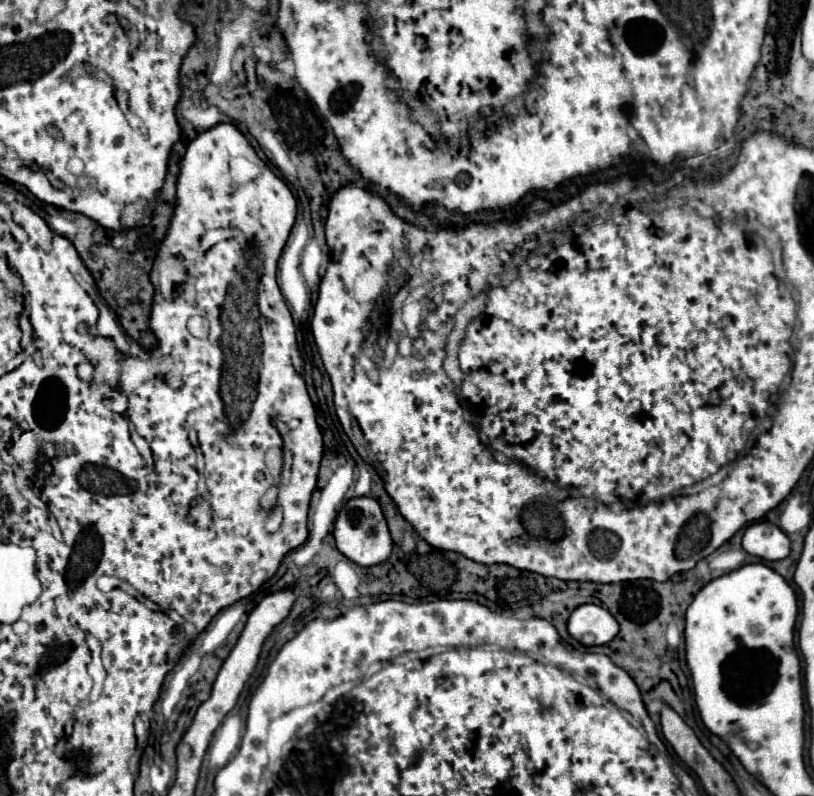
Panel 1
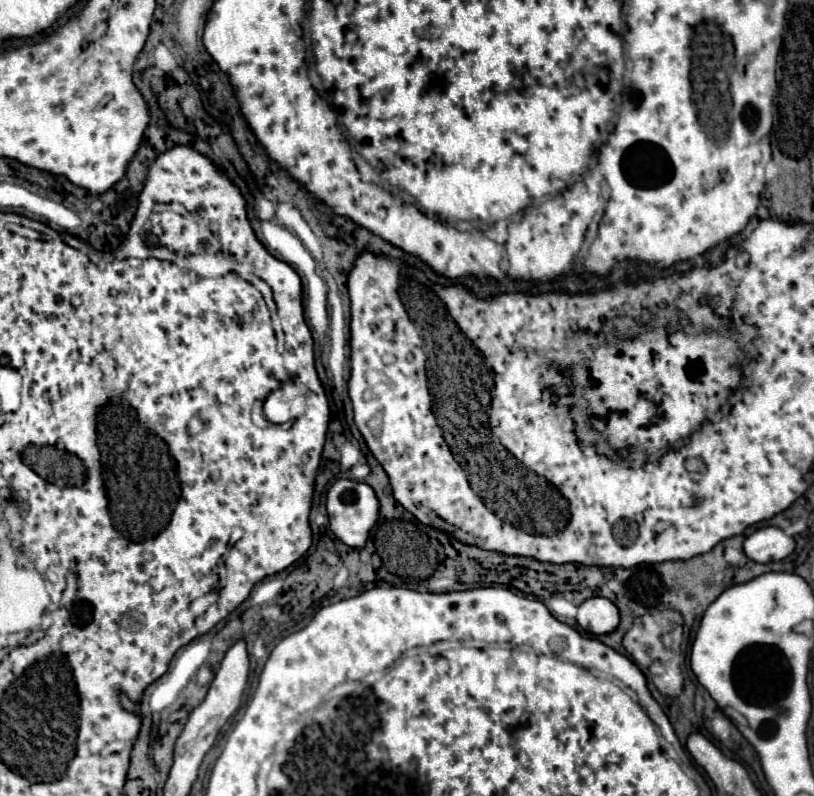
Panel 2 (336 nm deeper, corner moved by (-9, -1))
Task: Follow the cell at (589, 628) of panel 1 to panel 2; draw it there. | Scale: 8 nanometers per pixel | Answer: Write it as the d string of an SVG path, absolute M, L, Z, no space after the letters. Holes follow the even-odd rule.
M592 597L592 599L586 599L578 607L576 621L588 633L604 635L604 633L612 633L618 627L620 613L618 613L618 607L610 599Z

